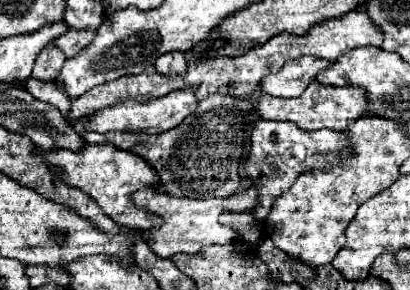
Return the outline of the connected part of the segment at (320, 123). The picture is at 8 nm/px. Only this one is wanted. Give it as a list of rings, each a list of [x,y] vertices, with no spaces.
[[[312,81],[308,89],[294,99],[280,99],[280,97],[260,97],[256,111],[260,113],[262,119],[274,119],[274,121],[292,121],[304,131],[316,131],[316,129],[334,129],[334,131],[344,131],[352,121],[360,117],[370,117],[372,113],[368,111],[368,95],[364,93],[362,87],[330,87],[330,85],[320,85],[318,81]]]

